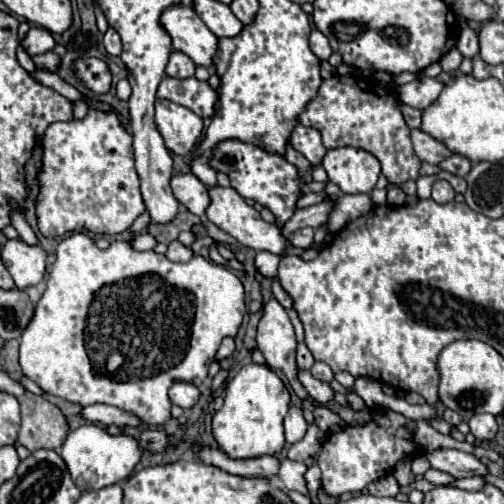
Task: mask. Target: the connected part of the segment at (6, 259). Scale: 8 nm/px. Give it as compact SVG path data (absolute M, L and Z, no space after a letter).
M9 239L1 249L1 259L19 289L37 285L45 275L47 253L39 245L27 245L19 239Z

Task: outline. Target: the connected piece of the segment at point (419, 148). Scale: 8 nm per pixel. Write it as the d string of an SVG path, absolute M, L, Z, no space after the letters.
M413 129L411 131L411 139L413 139L413 149L417 151L417 155L423 161L429 161L429 163L439 165L441 161L445 161L447 157L453 155L453 151L449 151L441 141L437 141L435 137L427 135L421 129Z

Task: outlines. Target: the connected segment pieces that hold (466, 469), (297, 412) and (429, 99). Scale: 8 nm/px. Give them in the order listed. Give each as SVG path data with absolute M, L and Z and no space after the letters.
M437 449L427 453L427 459L433 469L449 473L451 477L477 477L487 473L485 465L475 459L471 453L463 453L457 449Z
M291 407L287 417L285 417L287 443L297 443L299 439L303 439L305 431L307 431L307 421L303 417L303 411L299 407Z
M421 77L415 79L413 83L401 85L397 95L399 101L409 105L409 107L417 107L417 109L427 109L443 91L443 83L439 79L431 79L431 77Z

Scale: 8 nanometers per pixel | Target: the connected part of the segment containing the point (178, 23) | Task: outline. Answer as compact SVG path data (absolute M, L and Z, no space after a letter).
M183 5L169 7L161 15L161 25L173 39L173 49L187 53L195 65L213 67L219 39L209 31L201 17Z

